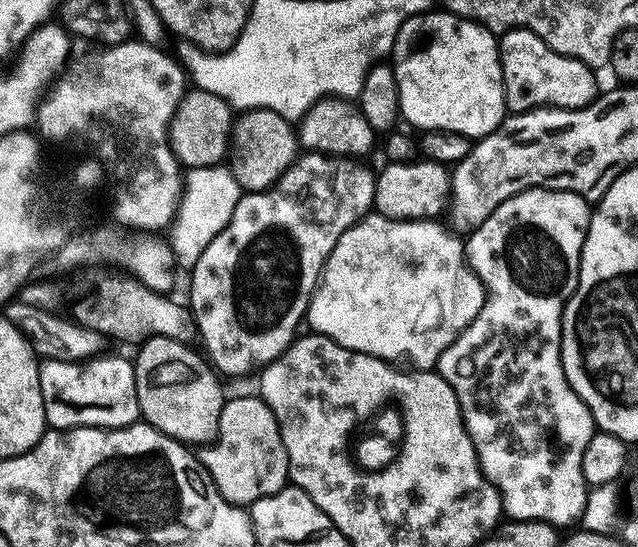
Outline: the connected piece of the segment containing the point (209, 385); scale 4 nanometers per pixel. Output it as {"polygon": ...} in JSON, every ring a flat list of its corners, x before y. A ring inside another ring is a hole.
{"polygon":[[154,335,136,348,137,359,132,360,133,372,135,373,135,389,137,400,141,410,140,418,159,429,163,434,170,435,178,443,186,445,208,445,217,437,217,426,221,410,227,398,226,392,221,392,217,384,219,375,216,370,200,354,189,348,184,342,171,340,165,336]]}

